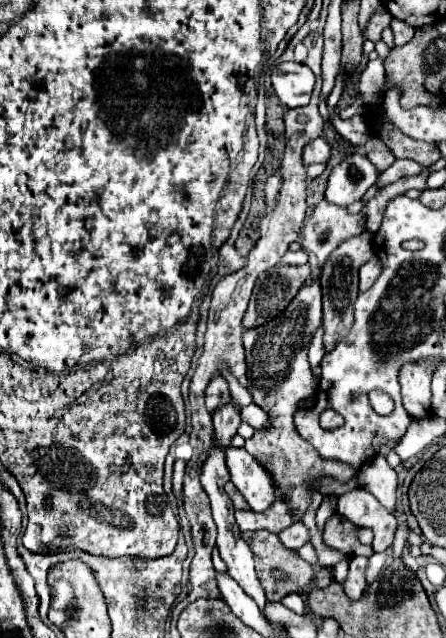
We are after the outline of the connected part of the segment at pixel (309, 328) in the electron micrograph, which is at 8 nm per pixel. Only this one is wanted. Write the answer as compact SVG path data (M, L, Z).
M319 281L301 287L291 305L271 323L247 329L243 333L243 347L247 357L247 379L253 401L265 409L271 417L273 427L267 431L255 431L251 439L247 439L245 449L273 475L277 487L277 501L263 513L255 511L235 511L235 519L241 531L271 531L281 533L285 527L301 521L305 509L309 507L309 497L313 493L309 481L319 477L335 477L339 481L347 481L353 477L353 467L341 461L325 461L317 455L317 451L297 435L293 427L293 415L297 411L297 403L315 393L317 381L311 373L307 361L307 345L311 343L313 333L321 325L321 287Z

